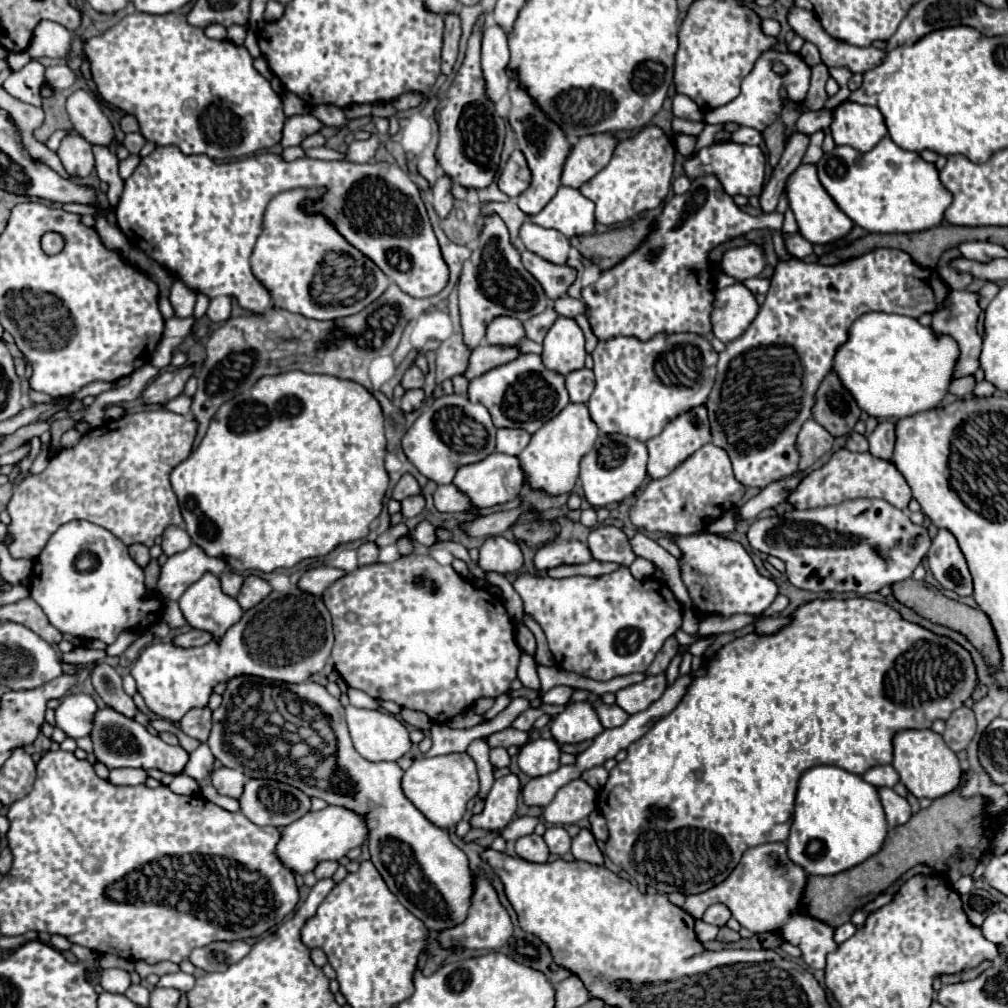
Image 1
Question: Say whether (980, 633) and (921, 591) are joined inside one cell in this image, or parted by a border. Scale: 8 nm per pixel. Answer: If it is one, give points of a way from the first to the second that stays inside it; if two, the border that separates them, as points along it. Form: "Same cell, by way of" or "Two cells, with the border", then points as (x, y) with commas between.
Same cell, by way of (950, 613)

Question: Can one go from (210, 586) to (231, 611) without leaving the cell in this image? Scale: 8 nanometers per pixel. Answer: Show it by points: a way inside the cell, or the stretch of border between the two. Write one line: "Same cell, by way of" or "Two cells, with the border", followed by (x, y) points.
Same cell, by way of (220, 597)

